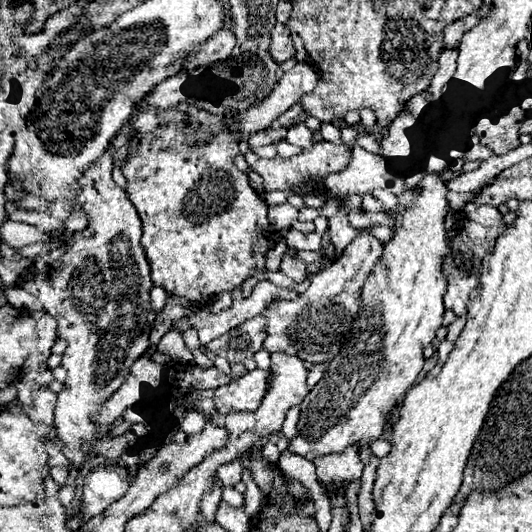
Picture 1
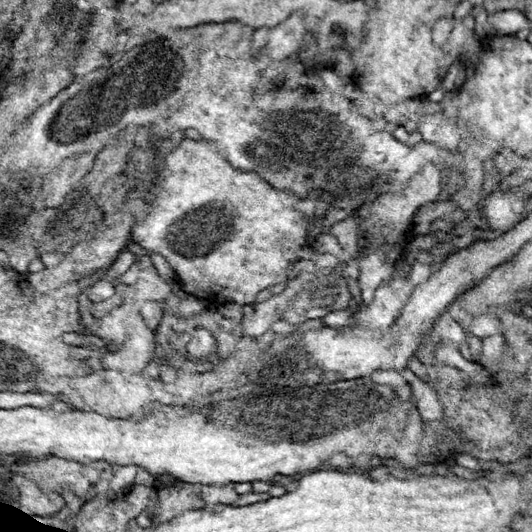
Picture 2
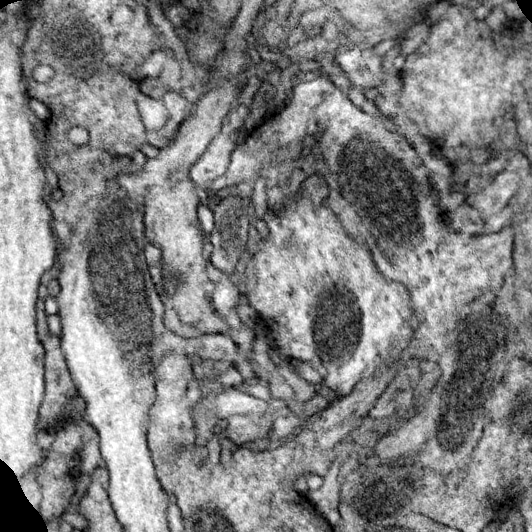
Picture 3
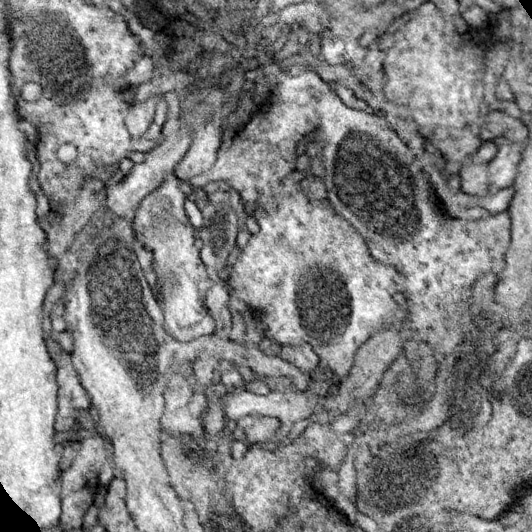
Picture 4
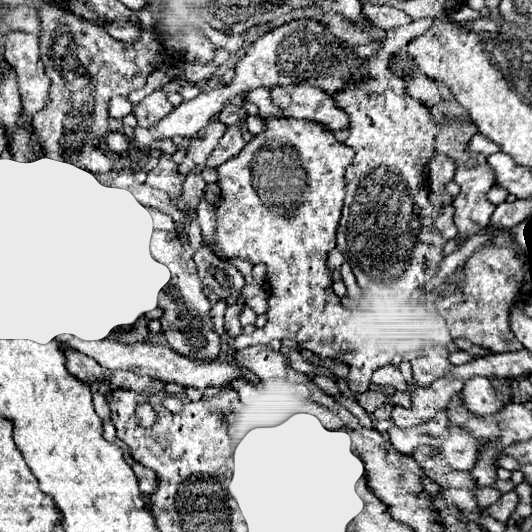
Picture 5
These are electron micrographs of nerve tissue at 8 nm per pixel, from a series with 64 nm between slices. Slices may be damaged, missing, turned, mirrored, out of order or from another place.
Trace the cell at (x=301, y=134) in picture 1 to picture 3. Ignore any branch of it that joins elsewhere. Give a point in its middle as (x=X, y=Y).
(x=285, y=426)

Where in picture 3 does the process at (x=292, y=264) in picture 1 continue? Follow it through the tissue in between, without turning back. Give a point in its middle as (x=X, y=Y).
(x=171, y=223)

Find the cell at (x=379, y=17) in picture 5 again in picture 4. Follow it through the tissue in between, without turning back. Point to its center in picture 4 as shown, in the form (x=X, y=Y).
(x=505, y=350)

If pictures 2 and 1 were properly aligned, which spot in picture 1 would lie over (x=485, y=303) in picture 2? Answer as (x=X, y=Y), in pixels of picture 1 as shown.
(x=192, y=494)

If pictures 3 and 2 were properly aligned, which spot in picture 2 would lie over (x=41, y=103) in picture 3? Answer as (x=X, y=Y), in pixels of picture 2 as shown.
(x=473, y=459)

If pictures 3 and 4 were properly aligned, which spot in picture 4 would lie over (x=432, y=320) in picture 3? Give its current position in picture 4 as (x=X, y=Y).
(x=430, y=302)

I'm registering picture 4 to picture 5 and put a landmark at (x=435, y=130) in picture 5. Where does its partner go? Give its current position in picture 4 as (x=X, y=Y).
(x=472, y=240)

